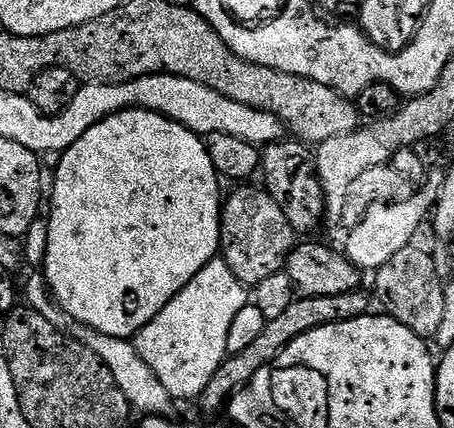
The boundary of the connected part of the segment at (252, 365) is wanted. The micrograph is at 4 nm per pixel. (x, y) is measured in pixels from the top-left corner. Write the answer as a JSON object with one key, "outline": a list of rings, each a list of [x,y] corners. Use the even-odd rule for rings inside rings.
{"outline":[[[361,289],[330,297],[296,297],[278,317],[268,321],[266,329],[262,329],[261,335],[247,349],[242,349],[242,353],[229,355],[224,360],[218,373],[214,373],[214,377],[210,377],[210,385],[206,385],[206,389],[202,389],[198,406],[204,411],[223,412],[228,400],[244,384],[252,380],[254,373],[258,373],[258,369],[267,367],[270,361],[274,361],[274,357],[278,357],[278,353],[282,353],[282,349],[286,349],[290,345],[290,341],[294,341],[298,337],[302,337],[302,333],[313,331],[322,325],[334,325],[369,314],[373,310],[372,299],[366,291]]]}

